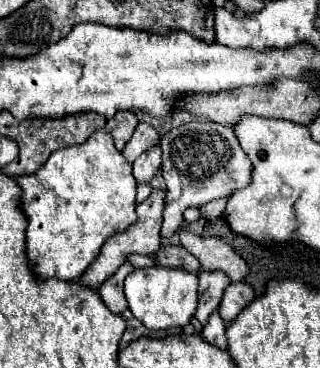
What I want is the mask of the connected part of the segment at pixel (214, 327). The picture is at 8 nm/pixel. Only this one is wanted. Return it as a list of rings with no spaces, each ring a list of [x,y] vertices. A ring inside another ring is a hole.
[[[213,312],[213,314],[209,316],[209,322],[205,324],[205,328],[203,328],[201,336],[203,336],[209,344],[213,344],[213,346],[217,346],[217,348],[221,348],[221,350],[227,350],[225,322],[221,320],[219,312]]]

